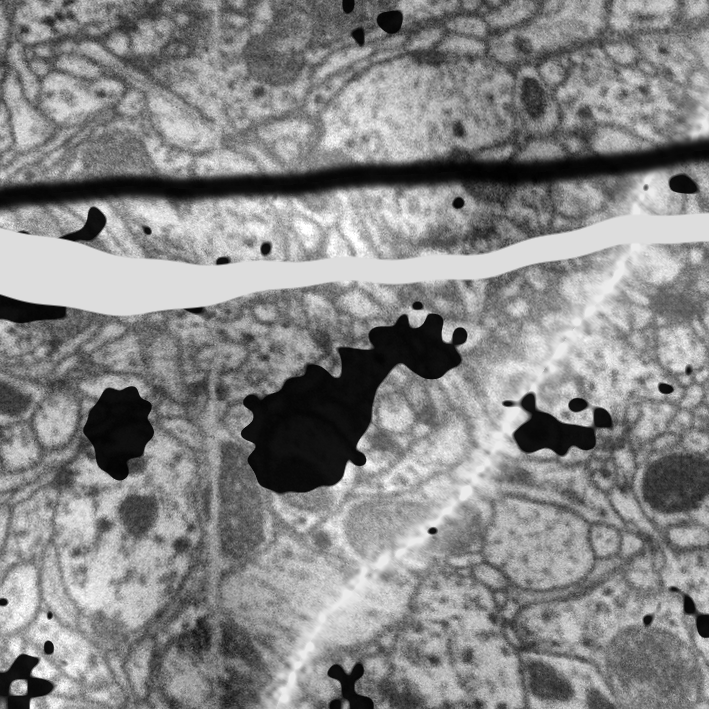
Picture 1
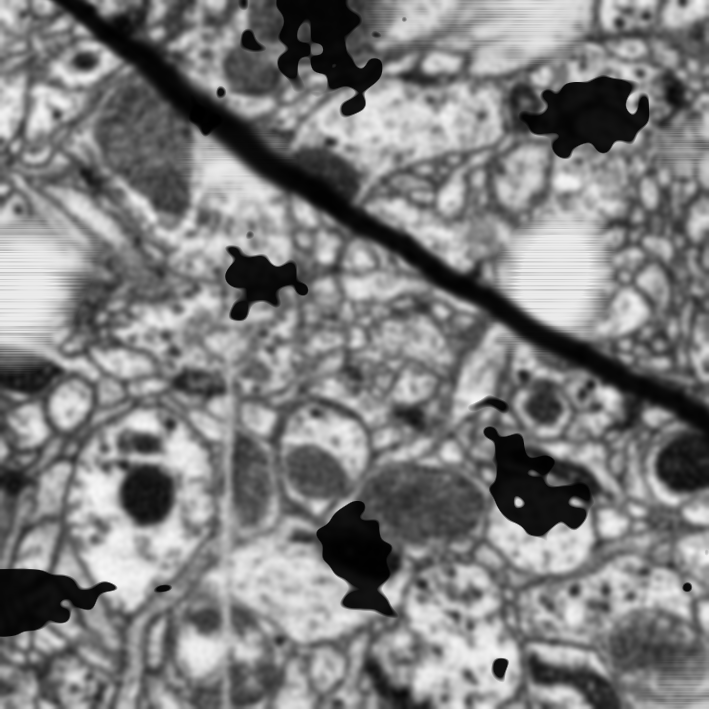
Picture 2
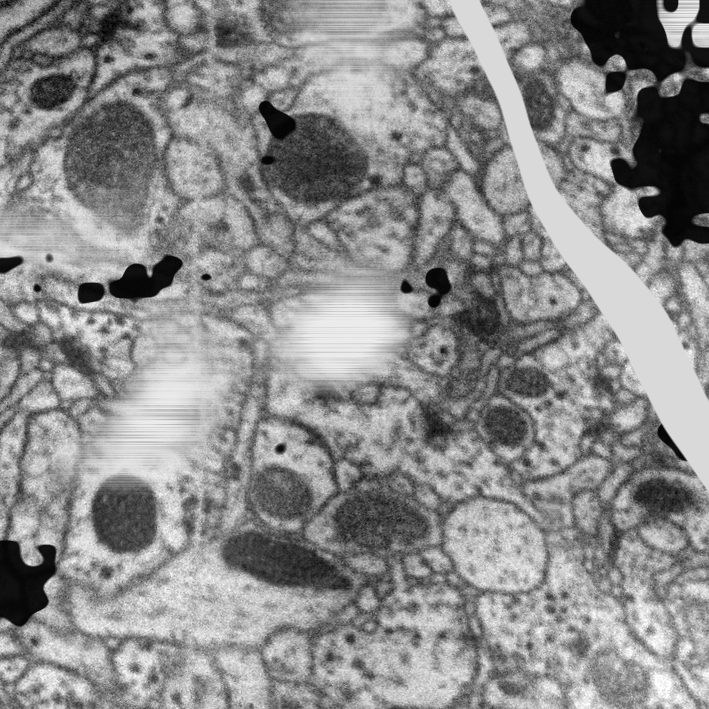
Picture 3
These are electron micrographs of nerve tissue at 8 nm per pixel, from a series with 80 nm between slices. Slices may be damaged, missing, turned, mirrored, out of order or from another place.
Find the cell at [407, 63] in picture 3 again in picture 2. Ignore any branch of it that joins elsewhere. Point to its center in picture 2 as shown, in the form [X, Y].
[435, 62]

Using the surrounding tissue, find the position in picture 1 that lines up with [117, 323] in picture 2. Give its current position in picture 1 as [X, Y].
[97, 352]

